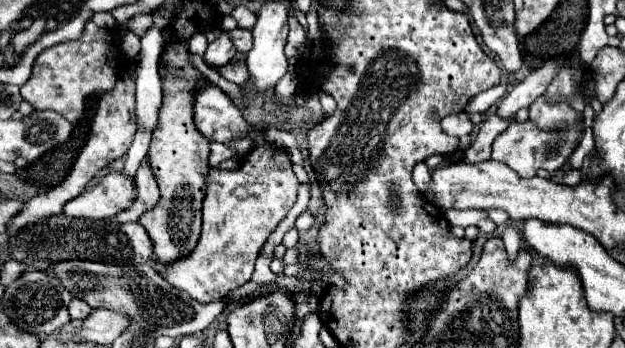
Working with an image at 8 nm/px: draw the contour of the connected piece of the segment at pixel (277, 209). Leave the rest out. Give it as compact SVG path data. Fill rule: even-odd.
M267 142L251 148L237 170L211 168L207 174L199 244L189 256L171 266L157 262L159 274L197 302L215 302L225 298L227 292L243 286L251 278L263 244L295 204L297 190L299 180L293 172L289 154Z

